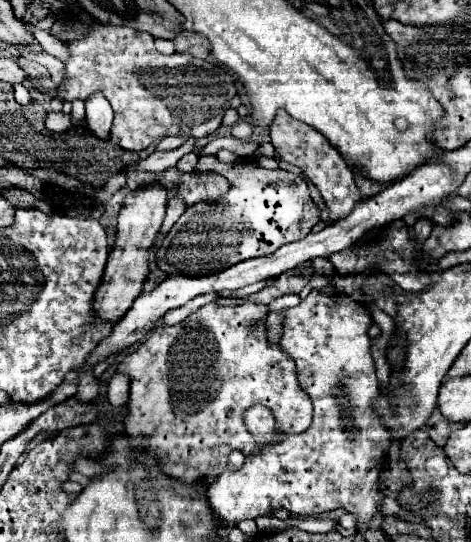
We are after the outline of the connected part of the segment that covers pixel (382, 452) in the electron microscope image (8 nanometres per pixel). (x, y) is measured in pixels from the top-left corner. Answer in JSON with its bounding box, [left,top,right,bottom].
[208,290,390,526]

